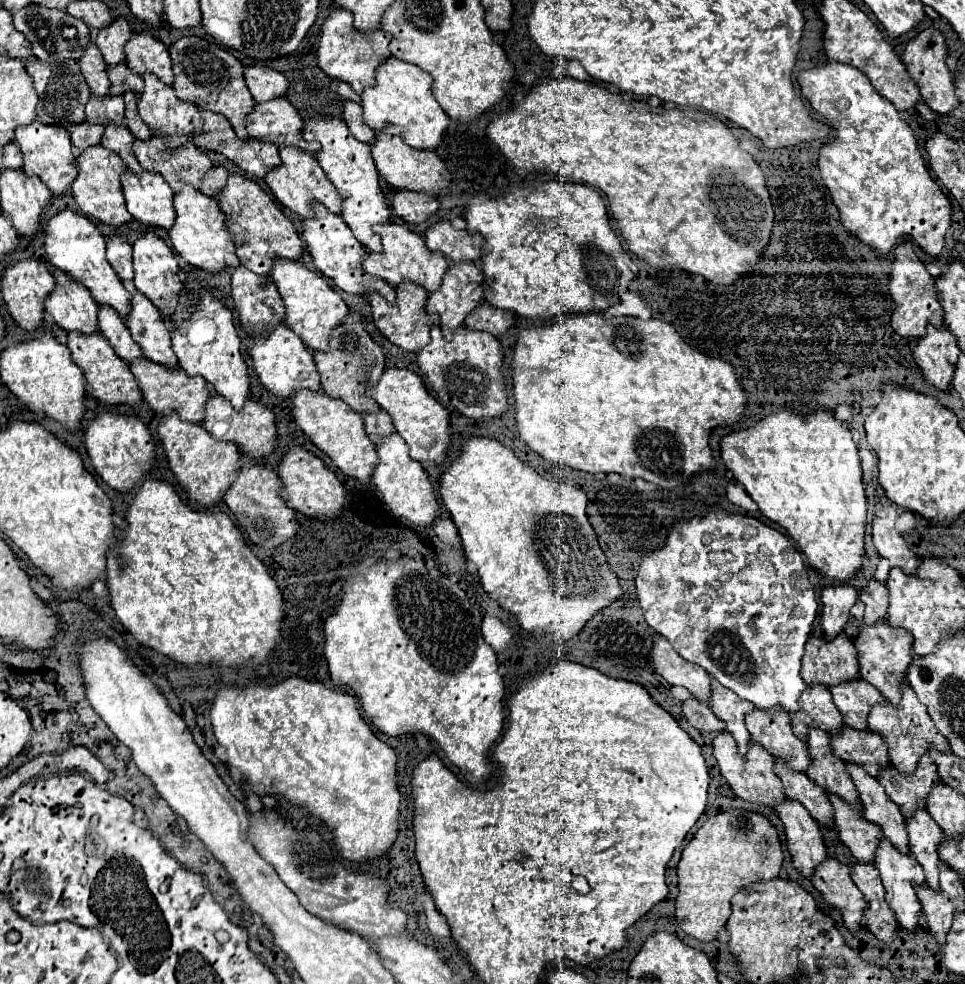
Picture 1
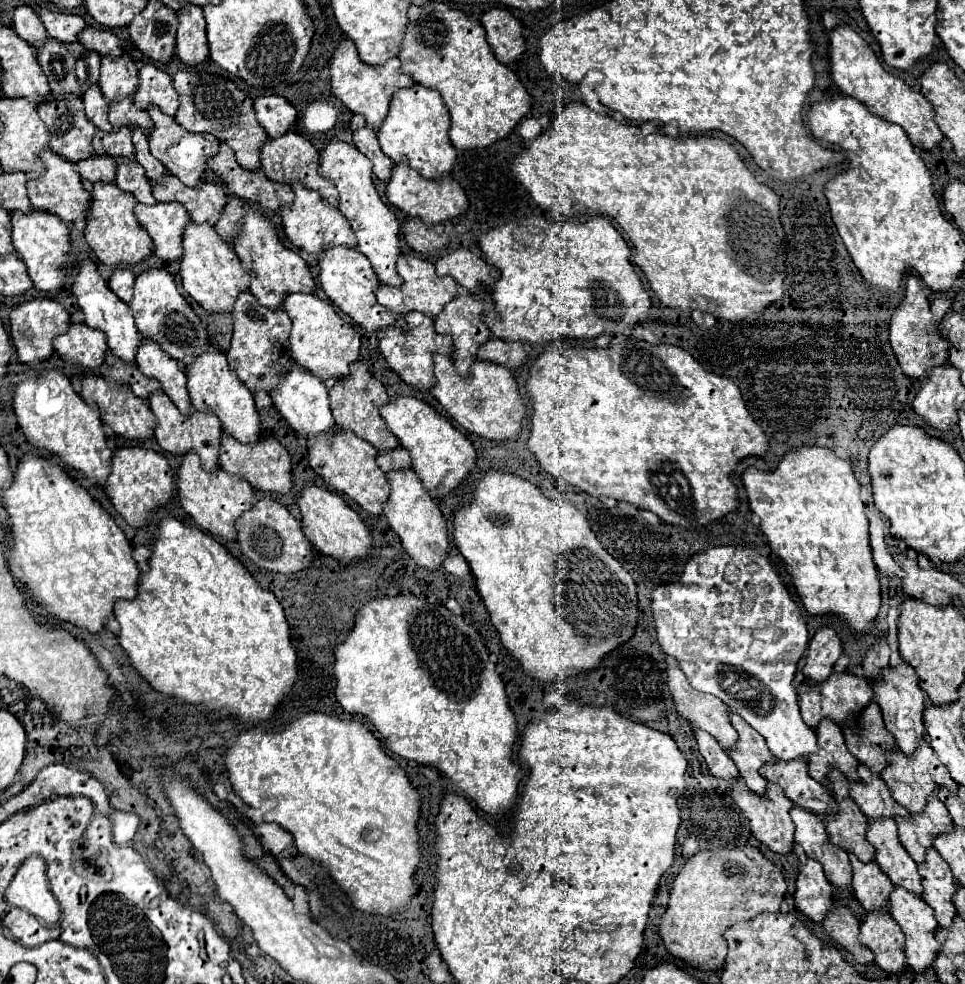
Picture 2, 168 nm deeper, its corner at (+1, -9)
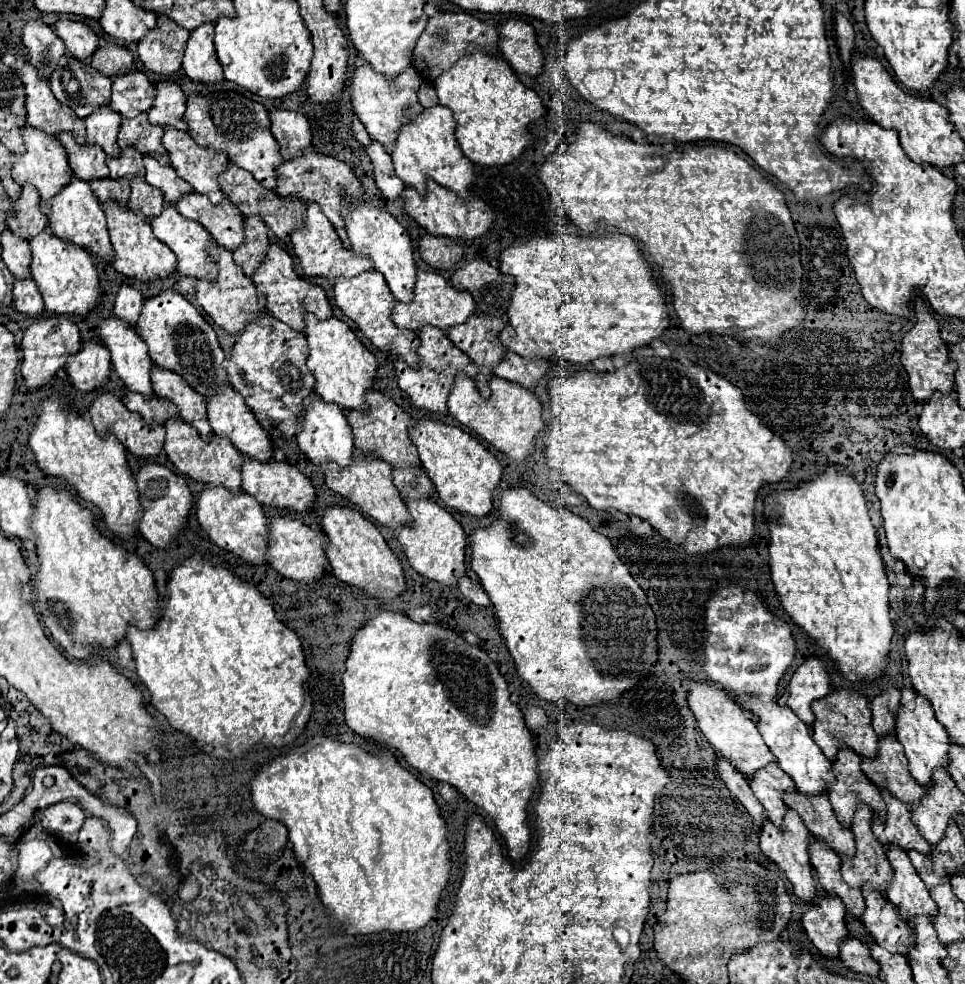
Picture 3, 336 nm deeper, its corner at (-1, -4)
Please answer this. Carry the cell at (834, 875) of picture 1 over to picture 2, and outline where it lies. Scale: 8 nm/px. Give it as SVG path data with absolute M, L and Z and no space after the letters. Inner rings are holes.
M836 903L834 911L824 919L822 927L832 937L834 943L838 943L840 947L844 947L846 951L852 953L856 963L870 965L874 961L872 951L868 951L858 941L858 929L860 929L858 919L852 915L852 911L844 903Z

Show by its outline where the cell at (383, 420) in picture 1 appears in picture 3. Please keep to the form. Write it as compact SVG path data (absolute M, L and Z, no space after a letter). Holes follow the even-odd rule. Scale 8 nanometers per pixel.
M394 466L392 478L402 498L422 498L432 494L432 482L422 466Z

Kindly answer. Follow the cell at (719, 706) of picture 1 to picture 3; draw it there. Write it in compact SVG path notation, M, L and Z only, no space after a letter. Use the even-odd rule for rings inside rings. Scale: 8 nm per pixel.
M770 762L766 768L754 772L750 778L750 788L754 790L760 804L766 808L766 816L780 826L786 814L786 804L782 802L784 790L794 790L794 782L776 762Z

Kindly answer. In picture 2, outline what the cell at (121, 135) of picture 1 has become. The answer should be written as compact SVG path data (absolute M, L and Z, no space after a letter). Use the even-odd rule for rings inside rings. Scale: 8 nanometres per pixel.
M132 157L132 159L128 159L128 161L116 159L116 165L118 165L116 185L118 185L122 191L132 193L138 203L152 205L152 203L156 201L156 199L152 197L152 183L146 179L144 169L140 167L140 163Z

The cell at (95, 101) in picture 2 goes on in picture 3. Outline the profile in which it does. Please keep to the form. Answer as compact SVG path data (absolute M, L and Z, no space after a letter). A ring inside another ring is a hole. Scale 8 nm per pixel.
M98 106L90 116L86 116L86 142L98 144L108 156L118 154L120 146L116 144L118 126L122 114L114 112L110 106Z

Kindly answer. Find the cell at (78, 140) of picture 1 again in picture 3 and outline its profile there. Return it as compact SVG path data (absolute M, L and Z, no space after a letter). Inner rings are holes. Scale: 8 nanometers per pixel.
M110 176L94 178L94 180L90 180L90 188L94 190L94 194L98 196L100 202L116 200L126 206L128 196L130 196L130 182L126 178L110 178Z

